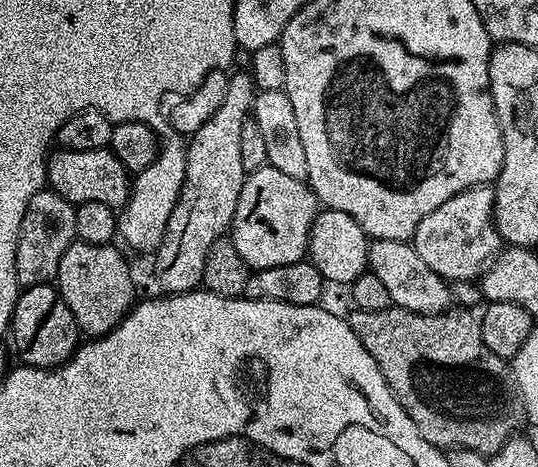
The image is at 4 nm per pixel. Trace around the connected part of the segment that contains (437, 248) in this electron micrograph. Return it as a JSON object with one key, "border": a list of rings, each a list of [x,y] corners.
{"border":[[[468,188],[455,194],[455,198],[447,198],[439,210],[431,210],[431,214],[419,222],[411,243],[419,258],[446,282],[476,281],[503,247],[502,238],[493,225],[493,188]]]}

